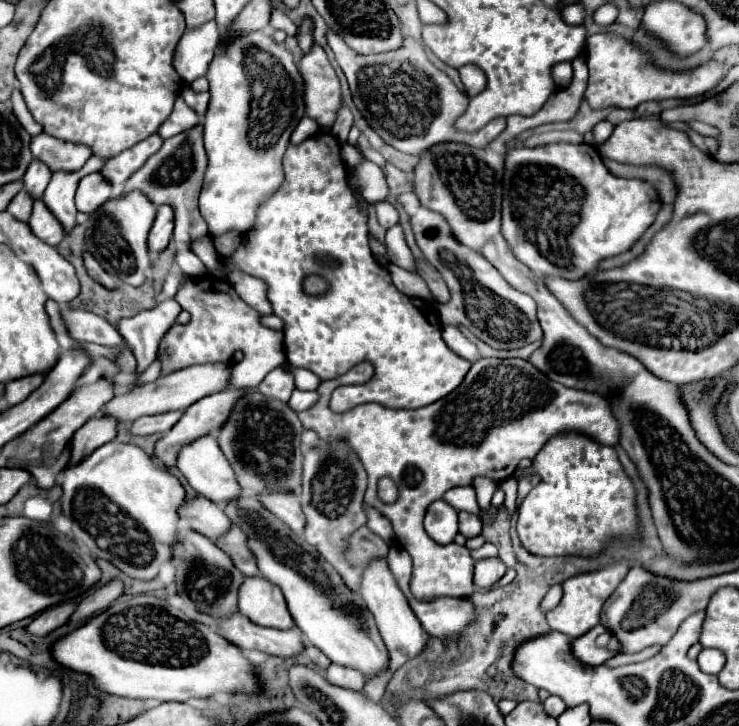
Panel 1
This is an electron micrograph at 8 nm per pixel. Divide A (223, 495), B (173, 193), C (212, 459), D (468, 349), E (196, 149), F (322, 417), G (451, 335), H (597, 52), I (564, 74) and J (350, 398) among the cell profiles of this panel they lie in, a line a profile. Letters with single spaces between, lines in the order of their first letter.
A C
B E
D G
F
H
I
J

